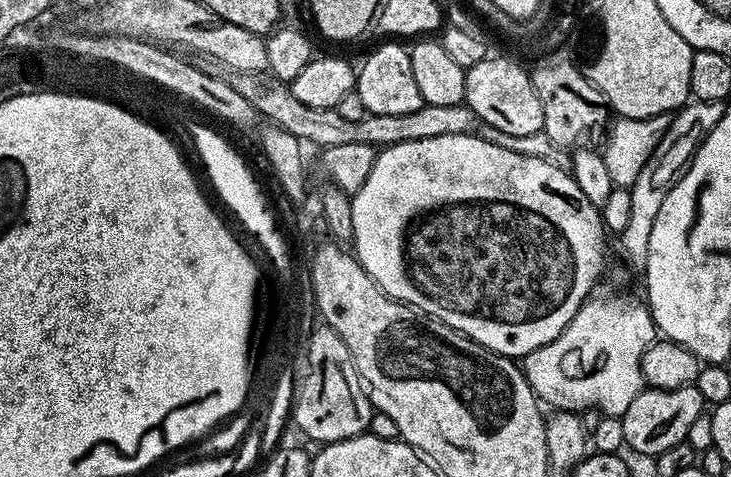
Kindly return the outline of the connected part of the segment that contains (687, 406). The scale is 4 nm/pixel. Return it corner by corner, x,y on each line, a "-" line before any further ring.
695,386
675,388
669,392
661,388
645,387
622,417
624,443
629,449
632,447
634,451
649,458
661,456
666,450
685,443
690,426
705,412
706,401

